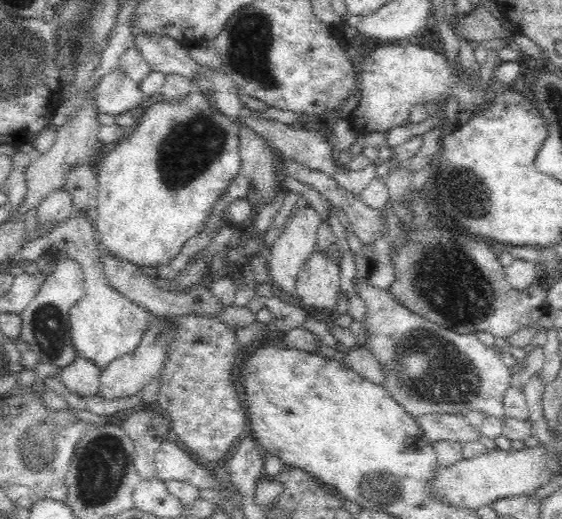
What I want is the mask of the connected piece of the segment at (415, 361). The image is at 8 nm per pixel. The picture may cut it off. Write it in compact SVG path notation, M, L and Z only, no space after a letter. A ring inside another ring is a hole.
M358 278L353 281L364 281L365 286L359 289L359 296L365 301L368 313L363 319L363 324L369 331L365 346L369 351L375 353L380 363L387 371L384 386L390 395L411 415L426 415L429 413L460 413L464 416L468 411L484 411L488 416L498 419L505 419L502 410L502 395L510 386L510 371L513 367L507 367L496 354L496 348L488 348L483 345L476 334L458 334L416 313L401 305L390 291L382 291L368 286L367 278Z

